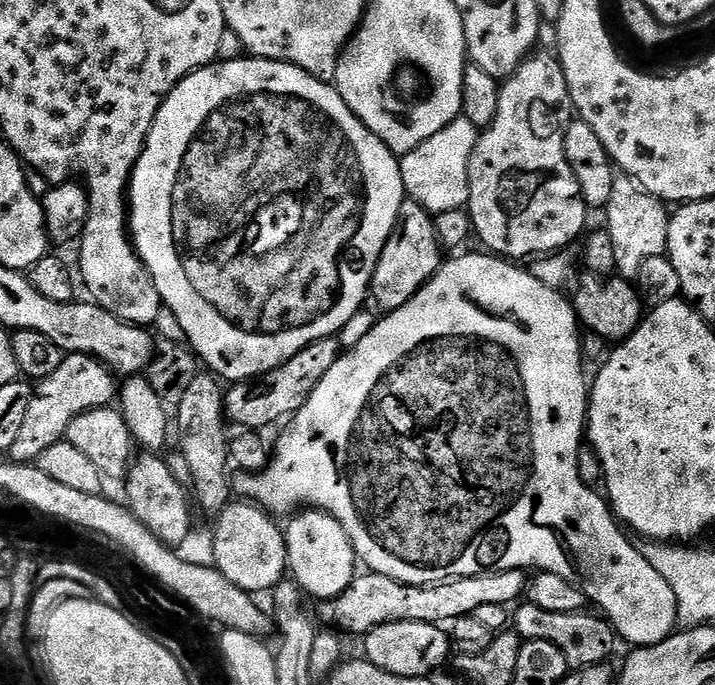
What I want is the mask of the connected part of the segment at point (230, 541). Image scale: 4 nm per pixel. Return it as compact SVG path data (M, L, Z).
M233 502L219 517L220 525L212 536L212 556L216 559L213 560L214 567L242 591L268 594L289 575L286 532L283 527L271 524L276 522L269 519L259 507L248 504Z

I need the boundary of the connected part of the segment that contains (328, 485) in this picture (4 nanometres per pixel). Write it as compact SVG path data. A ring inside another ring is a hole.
M460 254L455 257L456 260L452 265L445 267L445 270L428 284L423 291L419 292L406 306L402 306L398 310L387 313L376 326L357 344L353 352L348 352L341 355L334 362L334 366L330 366L330 374L326 374L326 378L322 378L322 382L318 382L318 386L310 394L310 398L302 406L302 410L291 417L290 425L280 436L280 441L274 444L274 455L271 457L270 463L263 472L253 475L252 480L248 484L248 492L253 496L251 499L265 513L276 516L291 517L297 510L307 506L312 510L320 512L332 517L342 526L342 530L346 530L346 534L350 538L352 548L356 551L359 563L364 564L369 573L385 576L390 580L397 580L399 584L409 584L414 588L434 588L440 584L449 584L452 580L466 580L468 578L478 578L479 576L498 576L503 572L514 572L517 570L529 570L528 568L536 568L537 573L549 572L558 578L562 578L566 583L577 588L584 596L585 601L589 605L597 604L601 608L603 619L607 620L612 625L617 637L621 641L624 640L628 646L632 648L649 648L655 644L660 644L663 640L667 640L673 635L674 629L677 627L676 619L676 599L674 592L670 590L670 586L666 583L666 578L662 578L662 574L658 574L658 570L654 570L654 566L650 566L650 562L646 562L643 551L639 547L628 541L629 533L618 523L615 516L612 515L611 507L603 495L599 491L593 490L589 485L582 482L580 477L580 453L582 445L586 440L586 421L588 419L588 394L590 391L589 381L584 381L584 364L586 365L585 357L582 355L582 335L580 336L578 329L578 321L576 319L576 311L572 309L571 299L567 295L561 294L553 288L542 286L537 279L532 277L529 271L522 269L515 263L509 262L507 259L501 258L495 254L483 254L484 256L468 256L469 254Z

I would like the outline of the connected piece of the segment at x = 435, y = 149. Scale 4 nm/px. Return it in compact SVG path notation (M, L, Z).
M457 118L448 128L400 160L400 173L407 199L429 214L461 211L468 203L470 158L476 149L478 129L466 118Z

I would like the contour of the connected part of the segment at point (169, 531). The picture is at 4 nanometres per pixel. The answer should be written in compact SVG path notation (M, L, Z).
M140 454L132 461L122 487L128 495L126 507L134 519L146 527L167 546L180 544L192 532L192 520L188 514L188 504L184 498L185 489L174 480L166 459L156 454Z

